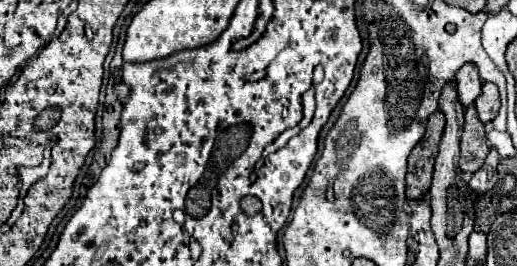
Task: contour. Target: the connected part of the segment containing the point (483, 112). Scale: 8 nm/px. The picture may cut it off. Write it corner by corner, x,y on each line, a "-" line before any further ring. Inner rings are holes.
483,83
483,93
475,99
475,107
479,111
481,123
495,119
499,111
499,89
495,83

